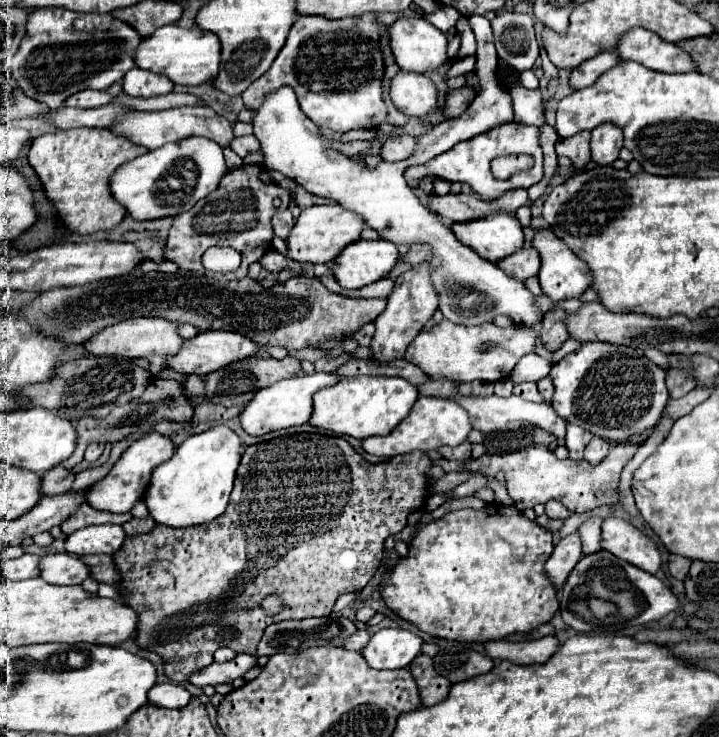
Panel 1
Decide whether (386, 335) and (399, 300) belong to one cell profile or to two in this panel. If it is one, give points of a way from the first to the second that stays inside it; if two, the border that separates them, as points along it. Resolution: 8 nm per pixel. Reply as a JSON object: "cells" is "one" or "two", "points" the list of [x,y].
{"cells":"one","points":[[385,327]]}

